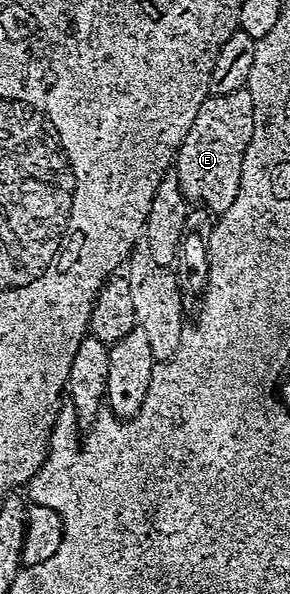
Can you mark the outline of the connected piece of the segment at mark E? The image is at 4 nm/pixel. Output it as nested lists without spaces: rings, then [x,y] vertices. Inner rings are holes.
[[[244,88],[236,92],[206,97],[204,104],[200,104],[200,112],[196,112],[196,120],[192,120],[192,128],[188,128],[188,136],[184,136],[180,144],[177,158],[172,163],[172,173],[178,177],[178,183],[187,203],[199,202],[211,210],[211,215],[217,216],[229,208],[232,200],[236,200],[236,192],[240,192],[240,172],[244,164],[244,152],[248,148],[248,140],[252,140],[253,127],[252,98]]]

